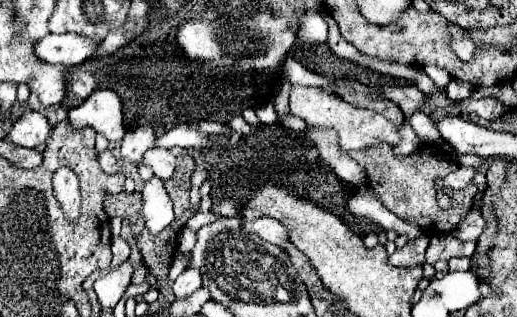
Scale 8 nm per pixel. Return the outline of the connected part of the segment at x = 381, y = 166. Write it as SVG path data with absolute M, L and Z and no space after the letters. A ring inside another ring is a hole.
M378 144L378 146L370 146L362 152L346 152L346 154L350 158L354 158L360 166L364 166L368 184L370 184L374 196L398 218L418 226L426 234L452 232L472 208L472 198L476 194L476 186L472 184L460 192L450 190L448 186L442 186L444 176L454 172L458 168L458 164L452 162L452 158L444 150L438 150L434 144L422 144L408 156L394 154L392 146L388 146L388 144ZM438 190L442 190L444 194L448 194L452 198L452 206L448 210L438 206Z

